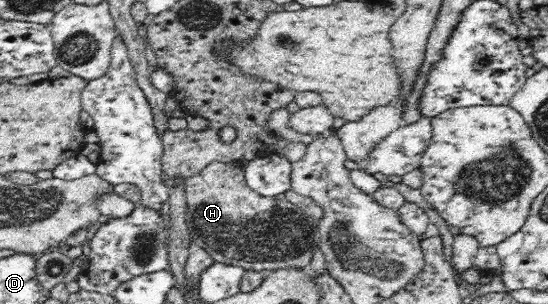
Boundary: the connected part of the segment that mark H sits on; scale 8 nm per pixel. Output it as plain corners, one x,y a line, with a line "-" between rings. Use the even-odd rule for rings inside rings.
213,161
186,178
184,186
190,237
215,262
251,271
308,269
319,245
319,221
294,203
263,197
253,191
247,185
243,168

